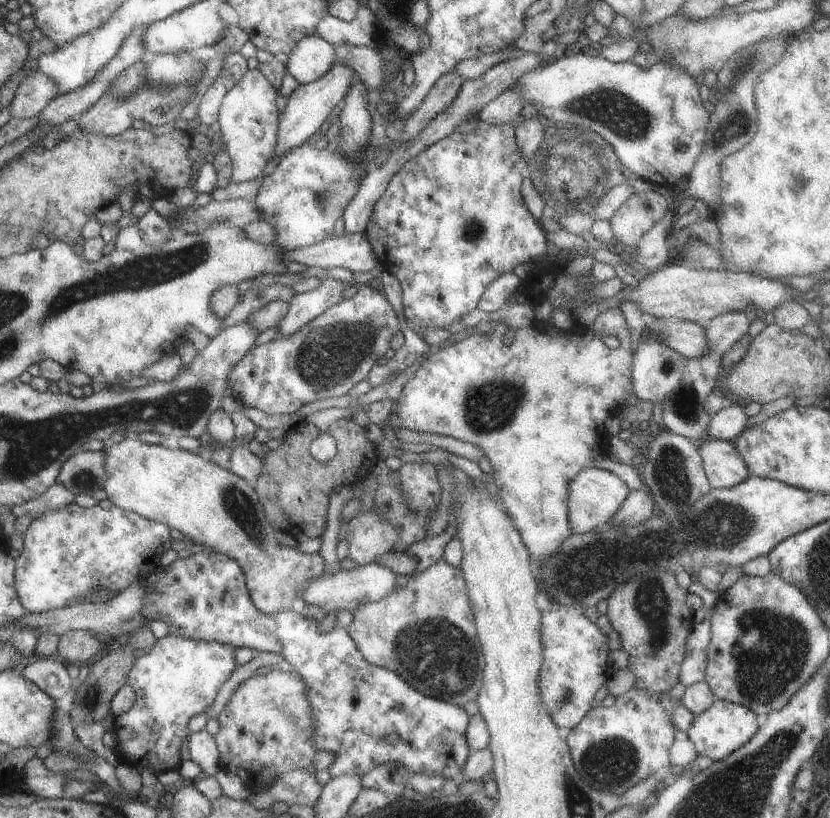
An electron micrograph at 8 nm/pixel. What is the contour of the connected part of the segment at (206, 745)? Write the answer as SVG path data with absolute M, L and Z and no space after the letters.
M199 730L195 734L189 732L187 736L187 746L185 746L189 760L197 762L203 770L203 776L213 776L215 772L219 772L221 764L219 764L219 750L215 744L215 736L207 734L207 730Z

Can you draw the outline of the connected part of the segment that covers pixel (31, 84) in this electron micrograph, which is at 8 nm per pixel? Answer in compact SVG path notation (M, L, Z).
M31 72L15 90L15 96L9 104L9 118L25 120L37 116L55 98L55 90L55 84L45 74Z

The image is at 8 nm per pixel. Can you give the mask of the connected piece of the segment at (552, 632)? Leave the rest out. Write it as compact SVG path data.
M547 604L541 610L541 668L537 674L539 698L559 730L569 732L579 724L591 710L591 702L601 684L611 676L607 660L611 652L607 650L607 636L603 636L593 622L587 620L581 608L563 608L557 604Z

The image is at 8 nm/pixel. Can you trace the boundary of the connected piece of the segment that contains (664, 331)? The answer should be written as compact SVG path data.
M643 314L643 322L639 344L643 340L659 340L663 346L681 354L683 358L697 358L707 346L703 324L681 322L675 318L653 318L649 314Z

